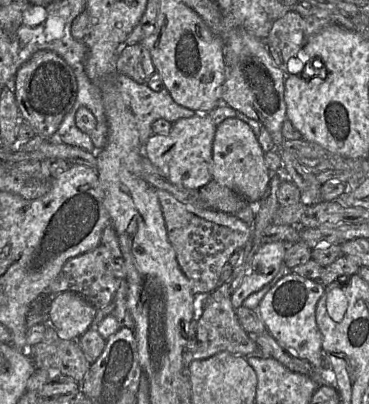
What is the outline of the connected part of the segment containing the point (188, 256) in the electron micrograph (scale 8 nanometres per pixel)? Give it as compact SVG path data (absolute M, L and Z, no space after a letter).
M155 189L155 193L162 209L168 239L175 249L181 270L196 297L208 296L221 284L222 270L231 255L243 249L252 238L252 224L248 225L232 214L183 203L163 189Z

